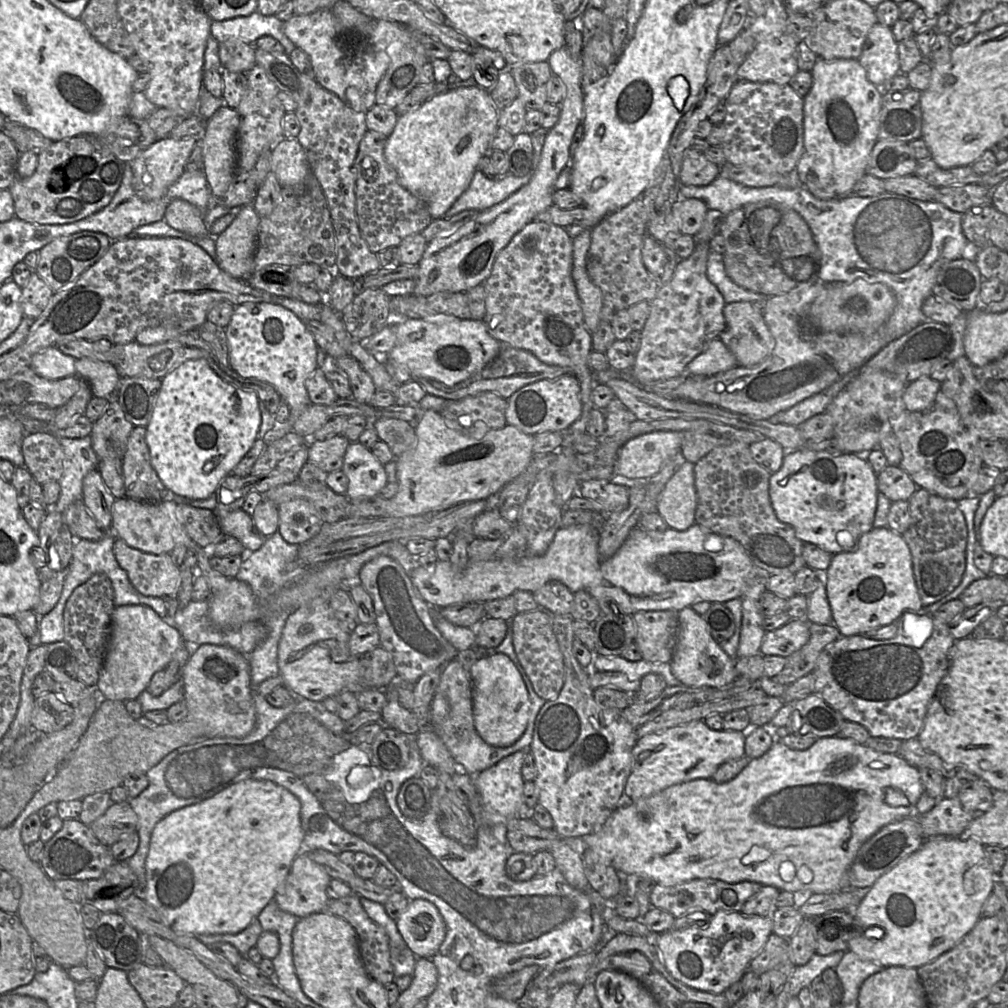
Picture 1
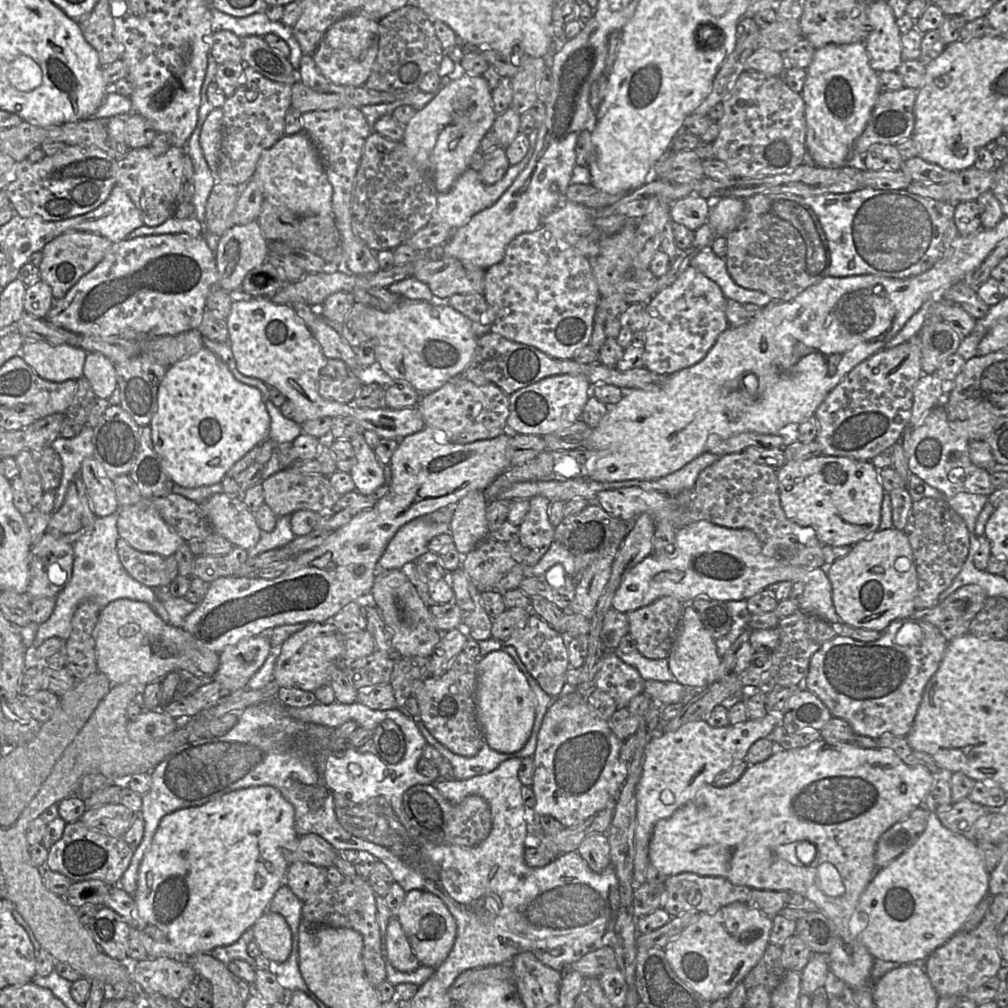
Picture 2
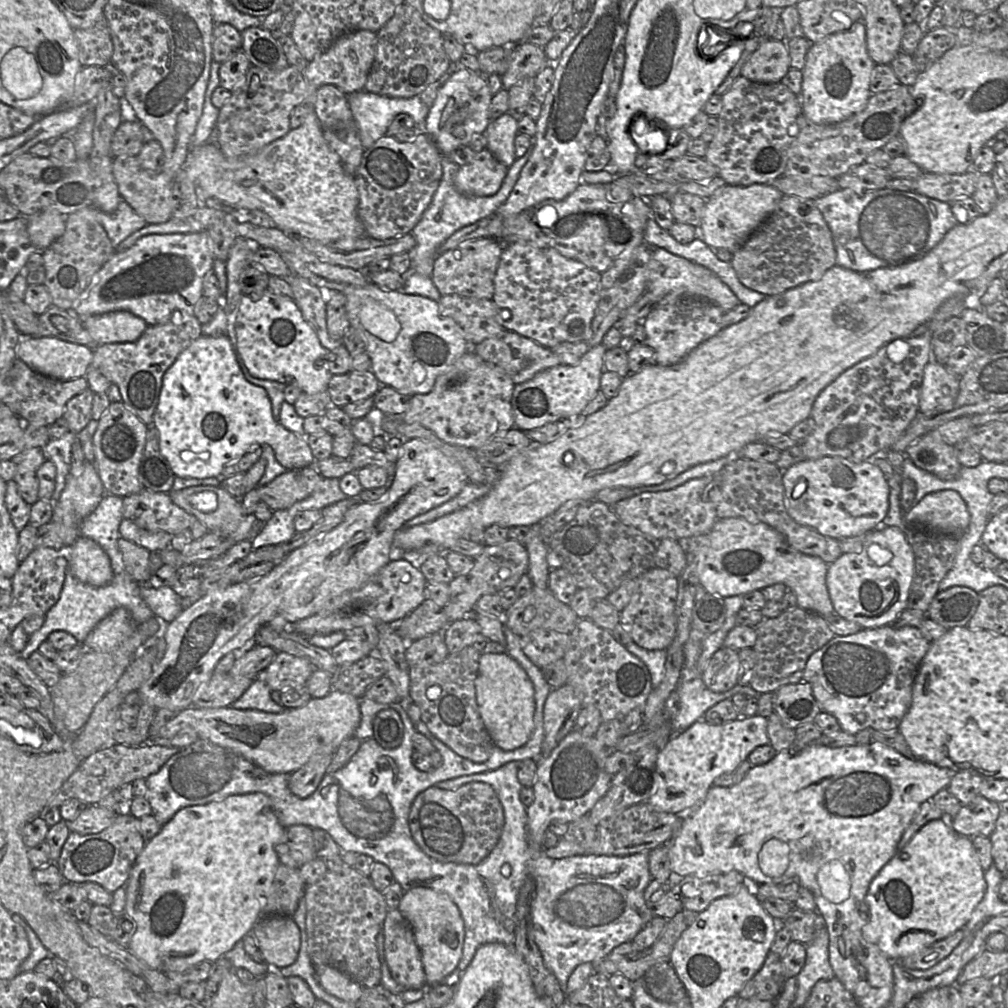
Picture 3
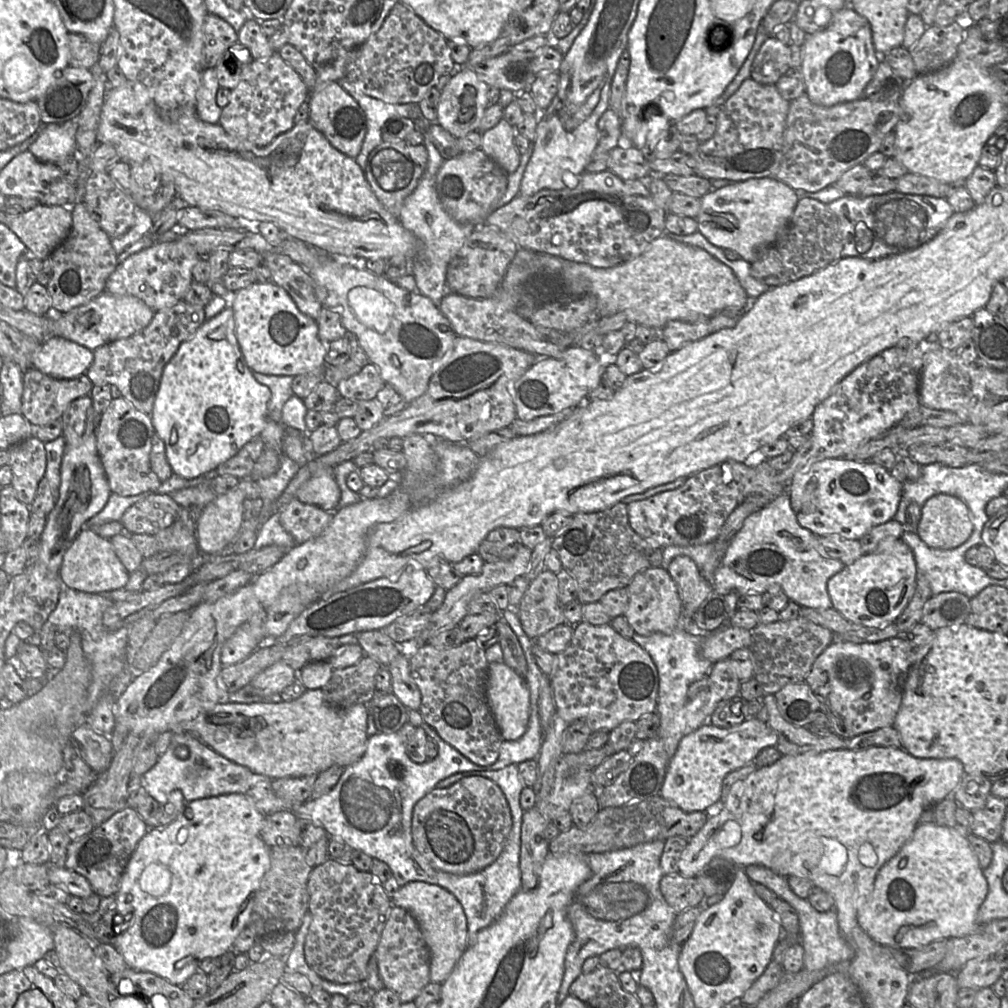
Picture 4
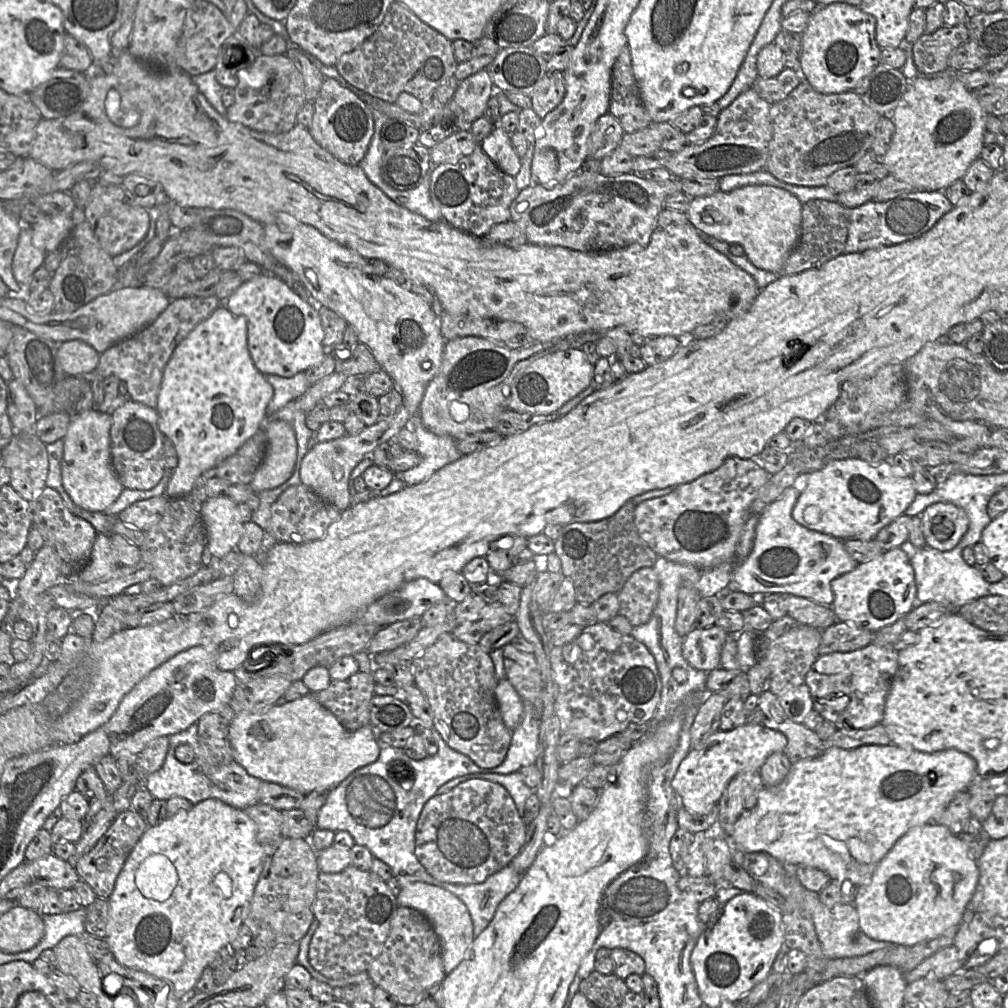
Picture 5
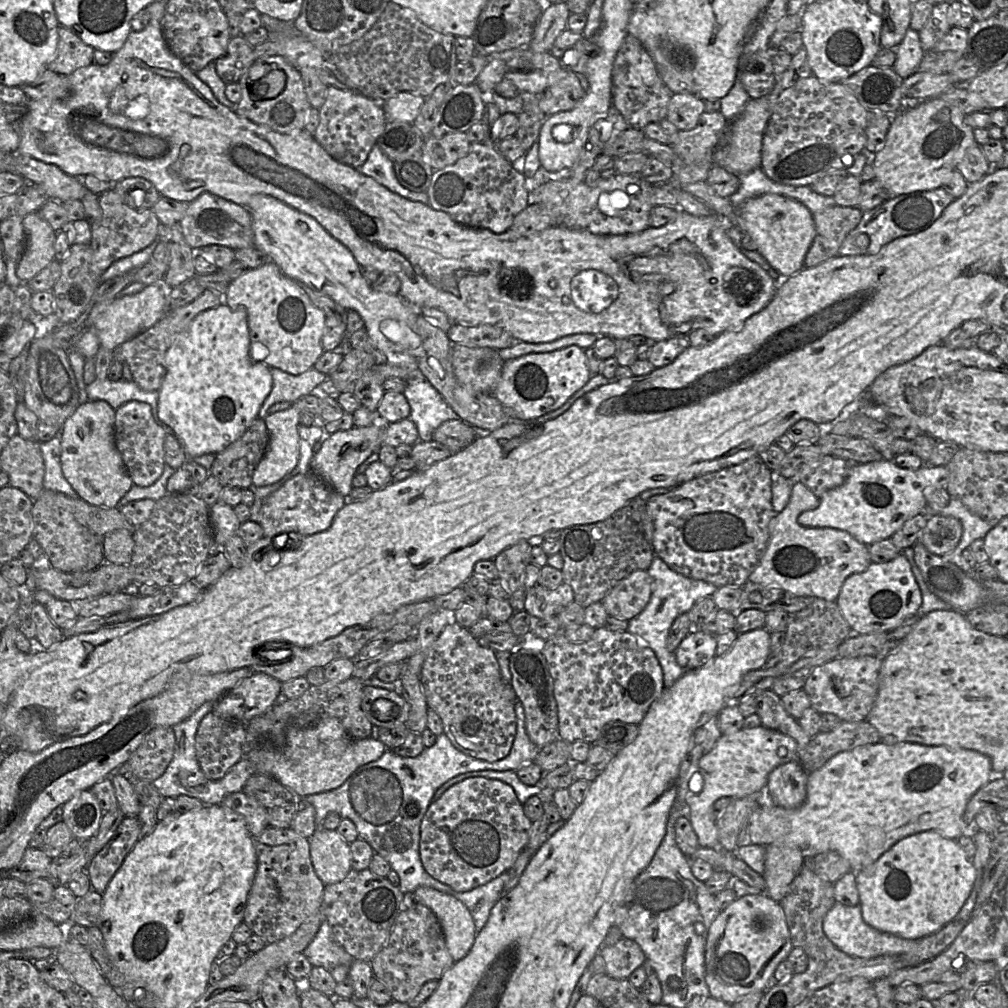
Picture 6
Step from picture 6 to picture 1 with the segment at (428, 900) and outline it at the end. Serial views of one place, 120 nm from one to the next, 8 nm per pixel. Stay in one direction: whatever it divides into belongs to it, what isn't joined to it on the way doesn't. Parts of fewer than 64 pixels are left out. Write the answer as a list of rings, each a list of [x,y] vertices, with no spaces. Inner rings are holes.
[[[422,898],[410,900],[396,924],[417,958],[432,958],[446,936],[446,924],[438,908]]]

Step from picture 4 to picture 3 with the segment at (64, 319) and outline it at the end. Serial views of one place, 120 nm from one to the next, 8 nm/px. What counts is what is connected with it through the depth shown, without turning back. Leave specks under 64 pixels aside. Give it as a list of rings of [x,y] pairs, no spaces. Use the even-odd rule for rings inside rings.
[[[114,311],[82,319],[95,345],[136,341],[148,327],[146,322],[128,311]]]

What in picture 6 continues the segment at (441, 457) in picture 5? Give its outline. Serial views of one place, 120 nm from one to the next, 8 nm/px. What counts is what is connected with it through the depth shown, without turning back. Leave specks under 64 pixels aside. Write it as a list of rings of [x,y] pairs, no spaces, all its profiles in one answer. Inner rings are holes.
[[[426,379],[406,380],[402,393],[410,405],[409,419],[417,427],[419,440],[433,440],[433,432],[443,422],[458,418],[442,395]]]

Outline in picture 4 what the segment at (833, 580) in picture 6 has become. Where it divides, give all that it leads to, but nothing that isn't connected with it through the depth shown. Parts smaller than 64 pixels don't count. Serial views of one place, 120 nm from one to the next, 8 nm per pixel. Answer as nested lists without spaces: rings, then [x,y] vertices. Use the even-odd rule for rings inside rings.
[[[784,492],[745,519],[714,572],[712,589],[722,595],[731,591],[763,594],[770,586],[779,585],[788,598],[801,607],[827,609],[832,607],[827,582],[844,566],[824,552],[818,536],[798,523],[789,494]]]

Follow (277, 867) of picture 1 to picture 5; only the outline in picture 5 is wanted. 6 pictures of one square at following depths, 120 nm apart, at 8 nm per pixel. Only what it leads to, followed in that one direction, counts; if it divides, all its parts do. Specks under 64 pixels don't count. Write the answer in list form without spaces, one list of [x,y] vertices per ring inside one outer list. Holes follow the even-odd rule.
[[[209,798],[193,805],[189,810],[180,811],[172,817],[166,818],[162,823],[156,826],[148,826],[139,841],[131,850],[128,855],[122,870],[117,876],[115,887],[112,894],[108,898],[109,902],[109,919],[106,926],[105,941],[108,944],[110,951],[115,959],[128,968],[142,970],[156,978],[169,982],[177,999],[184,1000],[195,992],[195,985],[200,979],[203,971],[207,968],[209,962],[213,959],[216,953],[223,947],[231,945],[232,941],[236,938],[240,927],[243,925],[245,918],[250,909],[253,894],[264,864],[264,851],[256,837],[256,825],[253,820],[245,813],[244,810],[232,807],[223,801],[216,798]],[[154,854],[161,854],[166,856],[175,866],[178,883],[173,890],[171,896],[159,902],[154,899],[149,899],[142,895],[138,889],[135,879],[136,872],[141,863],[149,856]]]

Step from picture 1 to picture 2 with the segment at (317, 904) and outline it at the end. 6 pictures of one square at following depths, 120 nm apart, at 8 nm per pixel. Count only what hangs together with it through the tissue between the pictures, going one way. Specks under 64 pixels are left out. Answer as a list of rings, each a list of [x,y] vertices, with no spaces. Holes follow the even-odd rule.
[[[293,862],[286,871],[285,883],[304,903],[327,884],[326,869],[308,862]]]

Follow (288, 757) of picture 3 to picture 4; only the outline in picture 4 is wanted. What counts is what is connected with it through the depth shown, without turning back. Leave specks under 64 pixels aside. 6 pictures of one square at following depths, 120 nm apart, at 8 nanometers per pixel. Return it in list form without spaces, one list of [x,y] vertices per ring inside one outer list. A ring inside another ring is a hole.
[[[307,689],[299,698],[280,703],[217,703],[200,712],[194,719],[180,723],[178,730],[197,736],[232,762],[271,779],[318,775],[333,765],[347,767],[365,754],[369,739],[367,705],[355,704],[344,709],[335,708],[326,701],[321,689]]]

